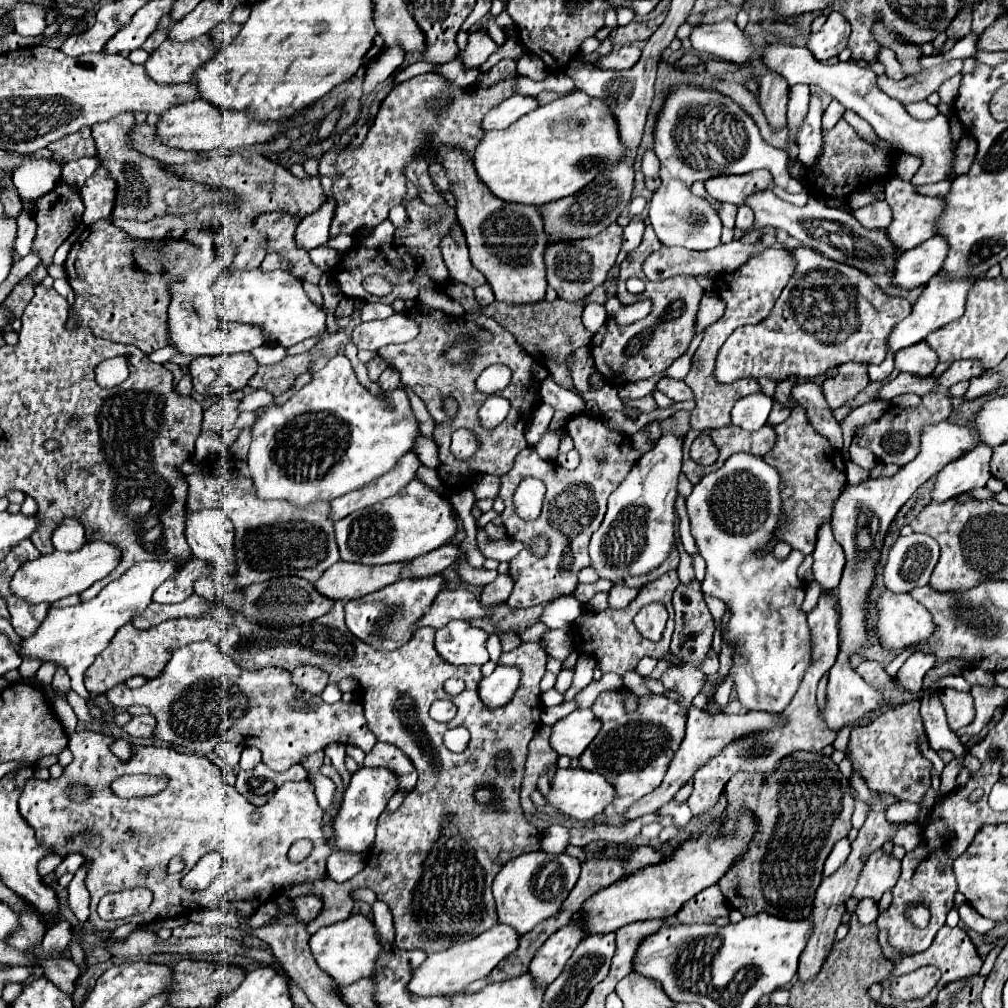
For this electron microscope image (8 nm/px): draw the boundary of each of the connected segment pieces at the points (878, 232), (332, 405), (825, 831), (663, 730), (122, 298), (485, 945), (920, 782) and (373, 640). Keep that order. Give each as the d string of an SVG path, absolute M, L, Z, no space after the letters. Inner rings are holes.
M764 191L762 195L754 195L746 199L746 205L752 207L756 221L752 227L776 227L790 233L794 239L798 239L802 245L816 249L828 259L846 263L850 267L856 267L864 271L870 277L876 275L894 275L894 265L900 257L900 251L890 241L886 229L866 229L860 225L860 221L852 213L844 213L840 209L830 209L824 205L820 197L810 195L808 203L804 207L790 205L782 199L778 199L772 191Z
M338 354L324 369L312 373L312 381L304 385L284 405L266 407L252 425L252 445L248 453L248 467L256 487L256 495L264 499L288 499L298 505L306 505L318 499L336 499L348 491L354 491L390 469L400 457L414 449L420 435L418 419L410 407L410 399L402 387L394 391L370 393L360 385L349 359Z
M794 751L792 755L784 757L770 775L738 771L726 785L726 797L732 811L748 807L758 817L760 825L746 859L740 859L718 881L722 893L730 901L730 907L738 909L744 917L760 911L786 919L810 917L814 891L822 881L824 861L832 845L838 839L844 839L852 829L850 817L854 813L854 797L850 793L850 783L842 775L840 767L832 761L832 757L822 755L820 751Z
M624 689L604 691L598 695L596 703L592 705L592 713L602 721L602 729L596 735L594 743L590 743L588 749L580 755L582 767L598 771L606 781L616 787L616 799L604 811L606 825L610 827L624 827L626 811L630 809L630 805L662 783L686 735L686 713L666 695L650 693L638 697L638 709L632 713L624 709L624 695Z
M100 219L80 233L66 259L66 273L74 289L76 315L68 319L66 329L88 327L96 337L132 343L150 355L170 343L168 307L170 285L184 281L184 275L172 275L164 265L164 245L168 241L154 241L142 247L134 237L114 225L112 219Z
M494 925L490 931L484 931L482 935L466 941L466 943L458 943L454 947L450 947L448 951L440 951L434 955L428 955L428 959L414 971L412 981L410 981L410 991L422 997L428 995L452 995L456 991L466 989L472 981L486 977L504 957L508 957L510 953L514 953L520 945L520 933L510 927L510 925Z
M914 699L902 707L888 711L886 715L880 715L866 727L854 727L848 741L848 753L852 755L852 765L862 771L862 777L866 779L870 789L890 793L900 801L910 801L910 803L921 801L922 807L931 809L936 803L936 791L930 788L932 763L920 751L920 739L926 737L926 729L924 731L922 729L924 723L920 717L920 699ZM912 731L914 731L914 747L912 747Z
M442 575L400 579L376 593L352 599L346 603L346 625L360 641L372 645L374 649L400 649L404 643L412 639L412 635L416 633L416 623L424 613L430 611L436 595L444 589L444 583L446 579Z

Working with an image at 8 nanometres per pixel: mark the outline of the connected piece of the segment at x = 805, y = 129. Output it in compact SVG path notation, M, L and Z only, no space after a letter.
M810 97L810 111L806 115L806 121L796 137L796 143L800 147L798 159L804 165L814 165L822 153L822 105L818 97Z

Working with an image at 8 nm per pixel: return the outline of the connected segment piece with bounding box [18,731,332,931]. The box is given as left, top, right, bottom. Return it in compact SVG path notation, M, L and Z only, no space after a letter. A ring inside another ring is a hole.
M74 731L68 735L68 747L74 753L74 761L64 767L62 777L48 781L32 777L26 781L18 799L20 815L34 829L38 843L48 845L52 853L60 857L72 853L84 857L84 863L88 865L84 883L92 897L88 921L94 929L114 931L124 923L142 925L216 907L236 907L240 915L248 917L260 905L274 901L286 885L308 883L326 875L326 859L332 851L322 831L324 811L320 809L314 785L308 779L284 783L266 805L256 807L224 781L220 767L208 757L186 755L168 747L130 745L132 755L128 761L122 761L110 749L114 741L114 735ZM124 773L168 775L170 785L156 795L120 799L112 793L110 783ZM68 783L90 785L94 789L92 799L82 805L70 803L64 793ZM254 813L258 813L256 823L252 819ZM304 837L314 843L312 855L302 863L290 863L286 857L290 845ZM210 851L222 855L222 869L228 867L222 887L218 873L208 889L196 893L184 891L180 879ZM170 857L182 857L186 865L184 871L168 875L164 869ZM144 871L148 871L148 875L144 875ZM134 887L146 887L154 893L154 901L146 911L122 921L104 921L98 917L96 905L104 895Z

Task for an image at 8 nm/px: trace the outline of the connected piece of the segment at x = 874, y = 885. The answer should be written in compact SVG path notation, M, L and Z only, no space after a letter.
M876 851L866 861L866 867L862 869L862 875L860 875L858 885L852 895L856 899L872 897L872 899L880 901L882 893L886 889L894 887L894 883L898 881L898 875L900 875L900 861L892 859L888 853Z

